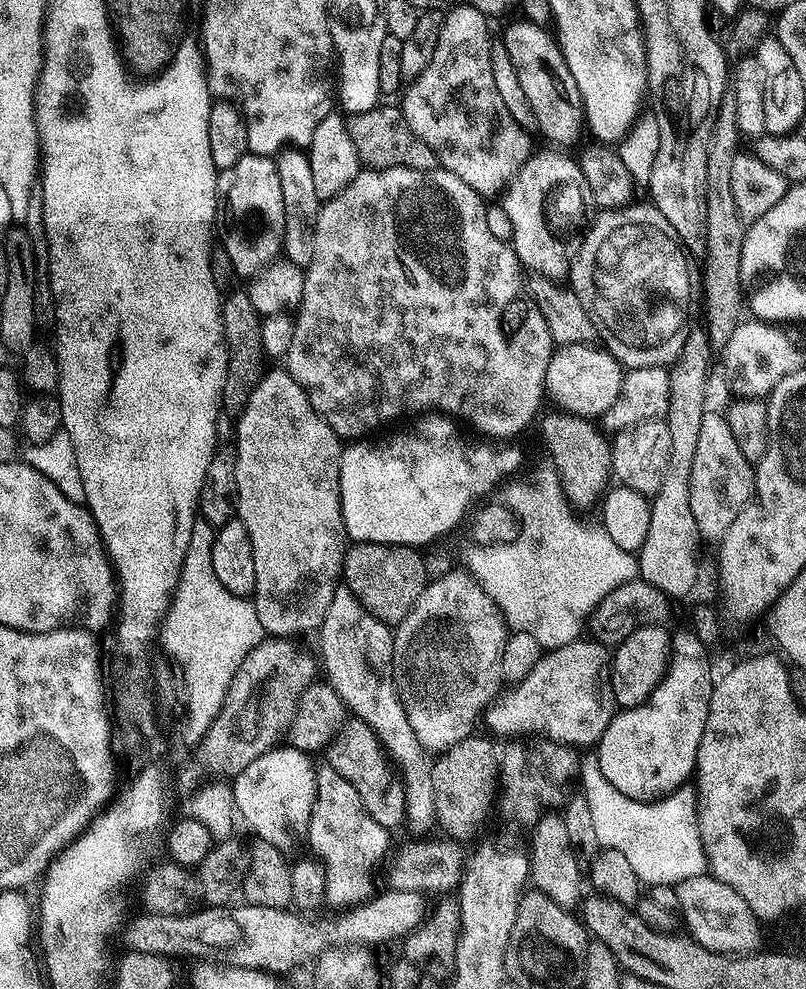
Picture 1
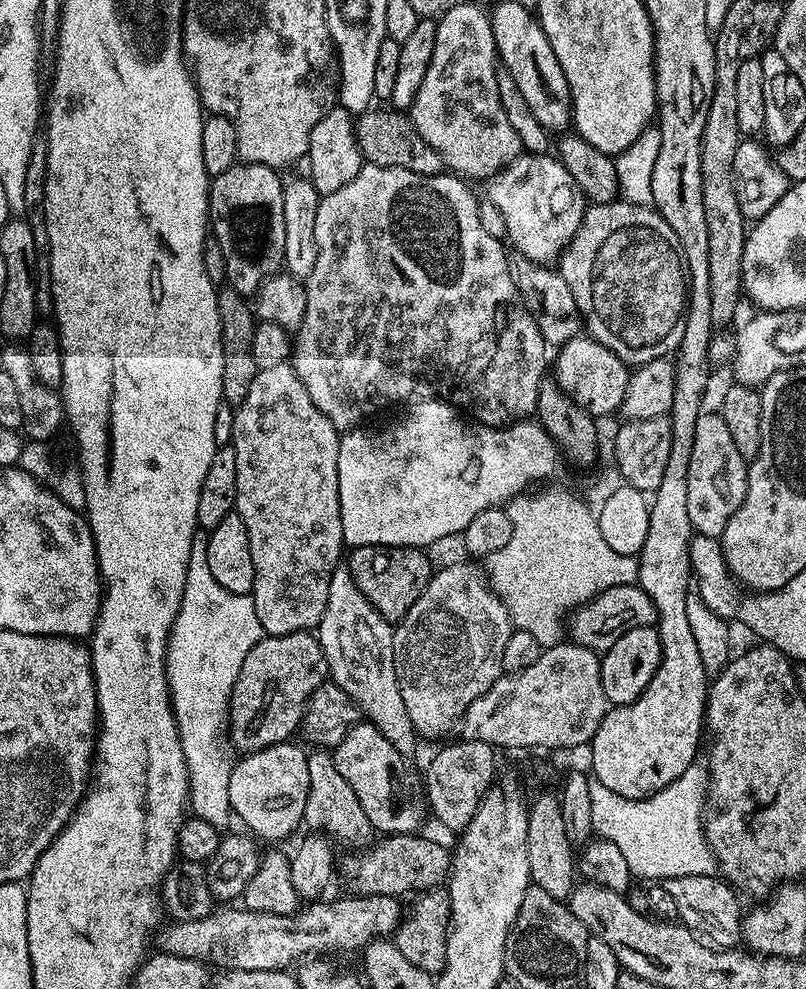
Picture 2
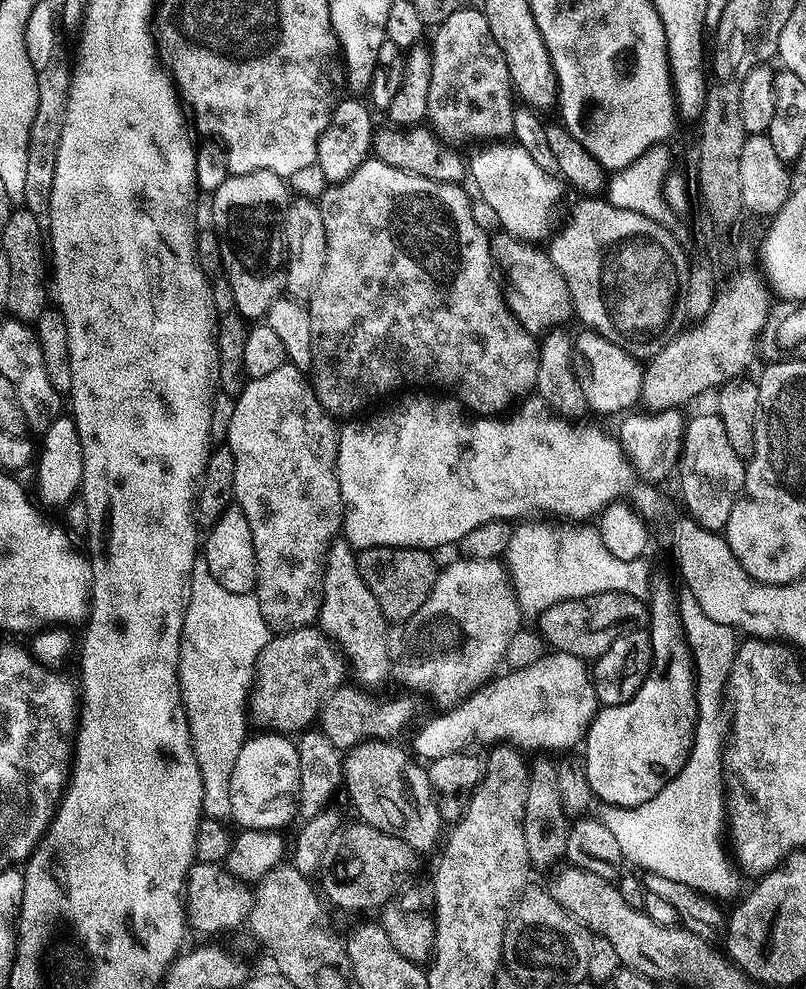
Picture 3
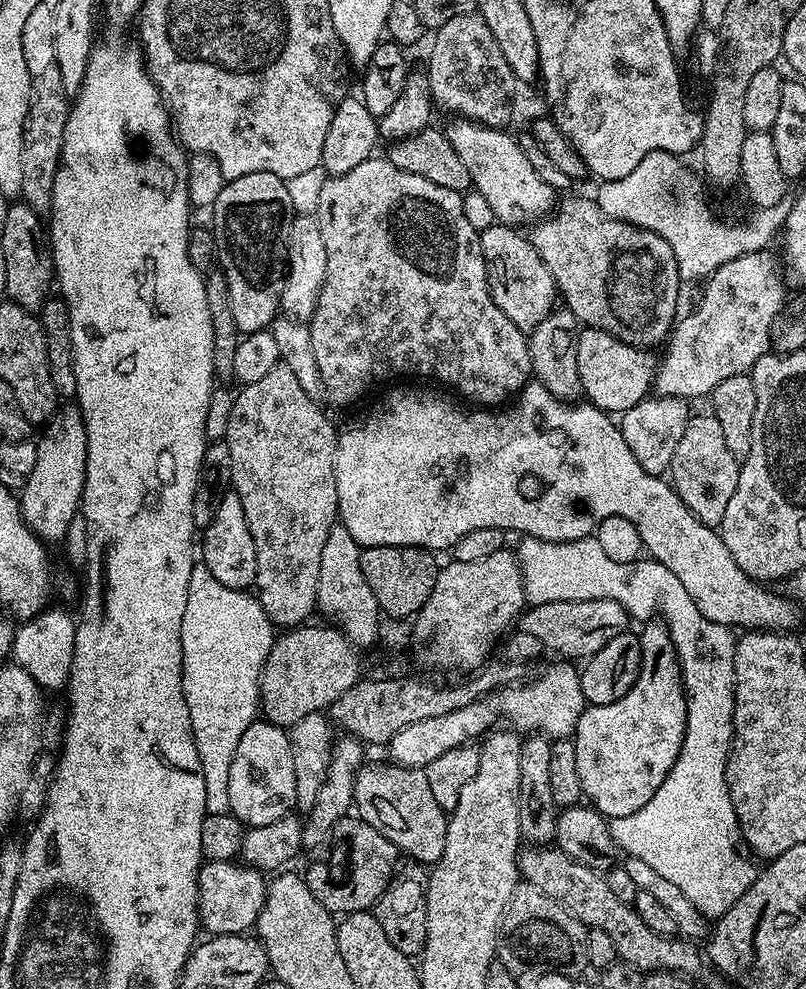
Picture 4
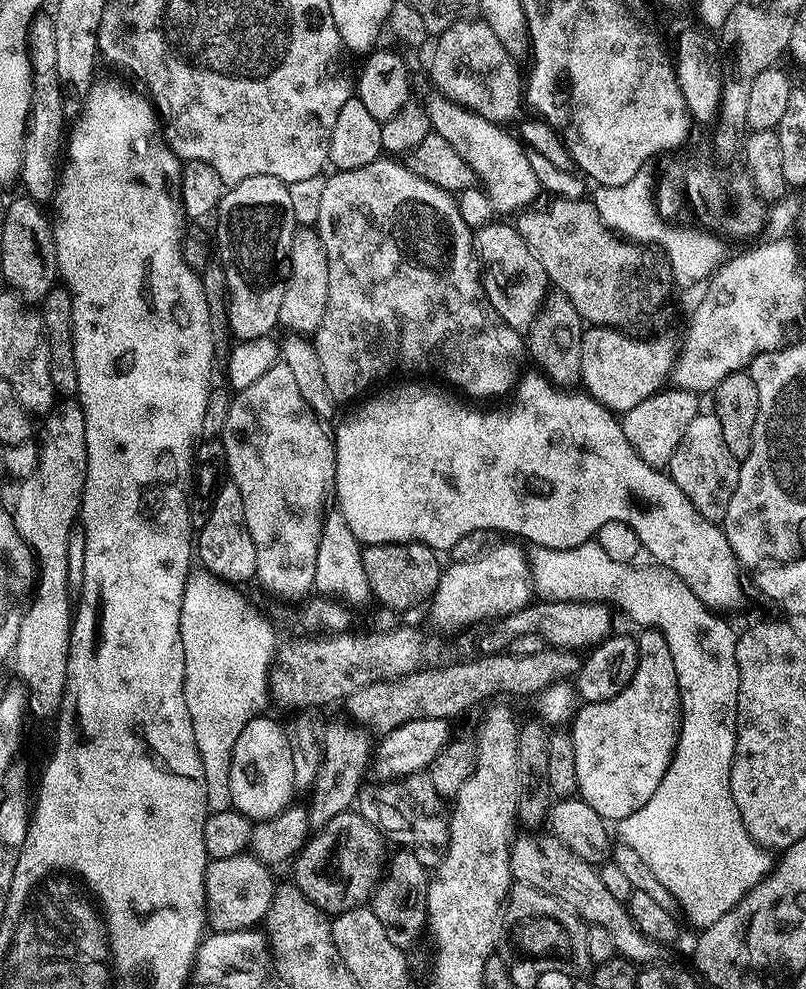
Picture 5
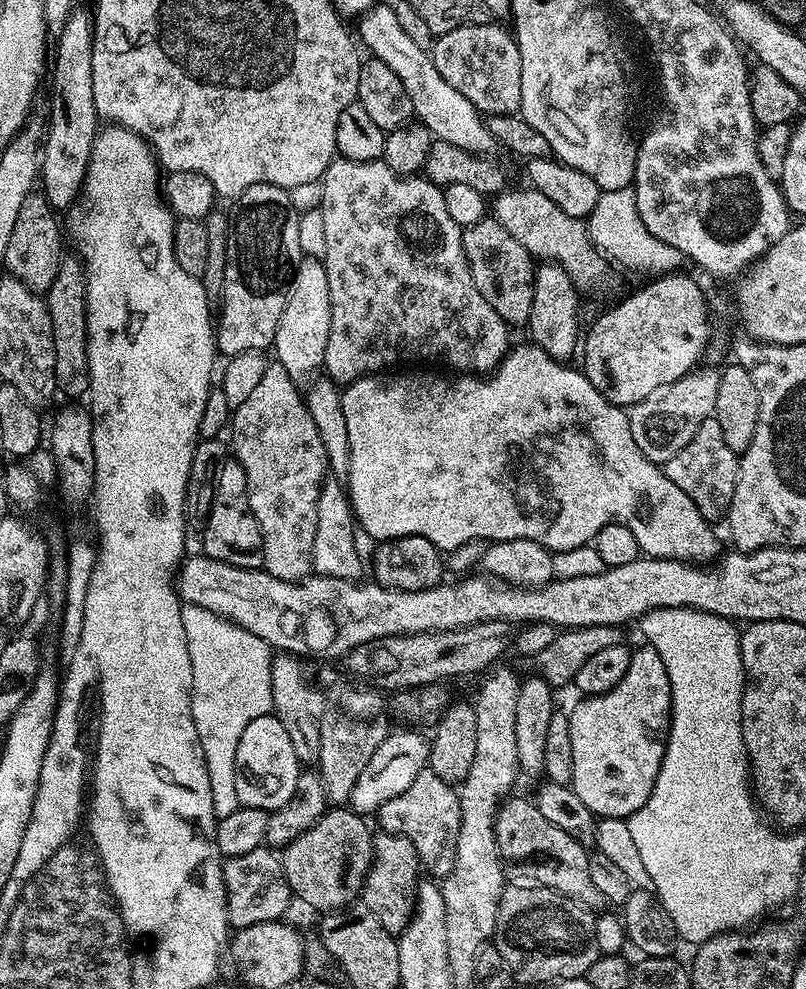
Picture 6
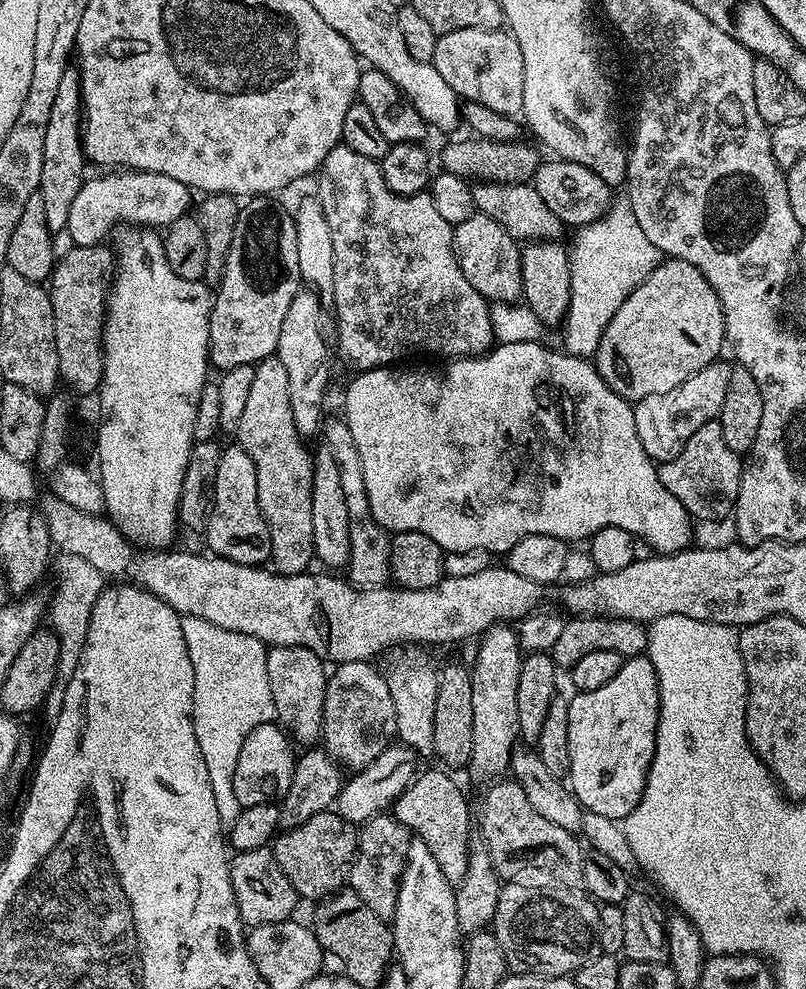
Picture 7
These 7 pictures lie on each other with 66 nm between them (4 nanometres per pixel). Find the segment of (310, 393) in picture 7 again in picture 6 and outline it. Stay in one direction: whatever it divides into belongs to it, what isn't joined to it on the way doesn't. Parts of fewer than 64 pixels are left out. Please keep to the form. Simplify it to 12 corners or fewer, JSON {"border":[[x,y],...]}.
{"border":[[301,259],[271,347],[297,386],[324,367],[330,286]]}

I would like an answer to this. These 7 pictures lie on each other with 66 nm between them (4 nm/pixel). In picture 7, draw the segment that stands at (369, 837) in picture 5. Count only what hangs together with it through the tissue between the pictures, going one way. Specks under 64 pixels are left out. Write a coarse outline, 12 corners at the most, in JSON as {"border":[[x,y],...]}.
{"border":[[335,810],[281,831],[271,850],[297,897],[345,887],[357,835]]}

